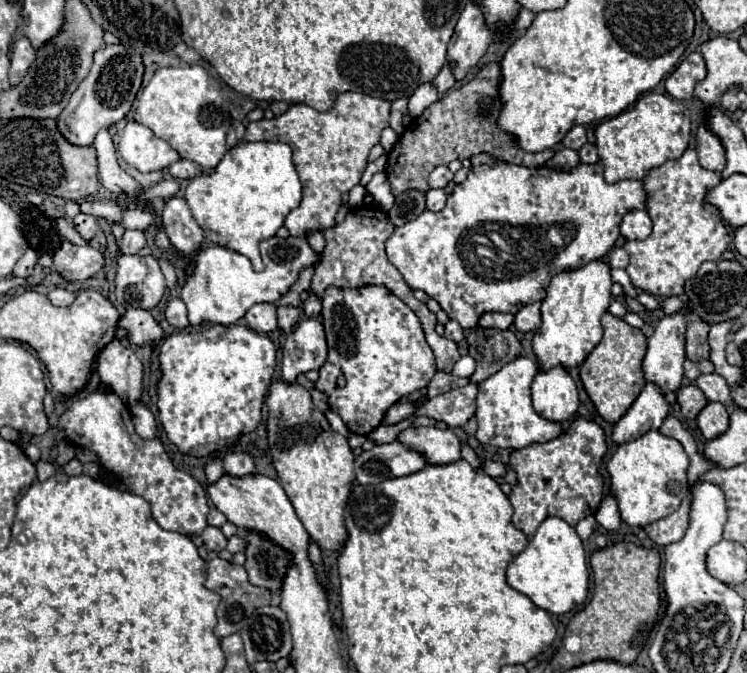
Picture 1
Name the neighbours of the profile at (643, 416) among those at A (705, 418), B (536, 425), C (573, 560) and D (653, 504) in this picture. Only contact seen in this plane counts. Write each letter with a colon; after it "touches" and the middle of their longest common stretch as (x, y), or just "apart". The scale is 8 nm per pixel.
A: apart
B: apart
C: apart
D: touches (639, 436)

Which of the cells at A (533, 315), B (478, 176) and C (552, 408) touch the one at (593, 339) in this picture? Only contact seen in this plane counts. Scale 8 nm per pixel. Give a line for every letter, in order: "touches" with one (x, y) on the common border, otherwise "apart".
A: touches (541, 317)
B: touches (567, 270)
C: touches (554, 366)

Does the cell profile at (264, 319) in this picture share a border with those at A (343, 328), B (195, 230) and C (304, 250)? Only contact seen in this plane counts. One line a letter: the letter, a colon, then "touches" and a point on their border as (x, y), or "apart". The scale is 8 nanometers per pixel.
A: apart
B: apart
C: touches (254, 304)

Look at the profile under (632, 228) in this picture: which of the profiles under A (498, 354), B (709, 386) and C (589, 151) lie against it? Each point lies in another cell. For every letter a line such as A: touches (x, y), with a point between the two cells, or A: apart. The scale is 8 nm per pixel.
A: apart
B: apart
C: apart

